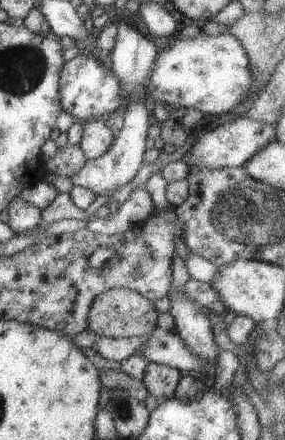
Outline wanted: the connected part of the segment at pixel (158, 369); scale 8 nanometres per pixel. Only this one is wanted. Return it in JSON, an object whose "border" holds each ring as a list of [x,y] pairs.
{"border":[[[150,362],[142,380],[150,394],[165,399],[174,396],[176,385],[182,377],[182,372],[176,368]]]}

